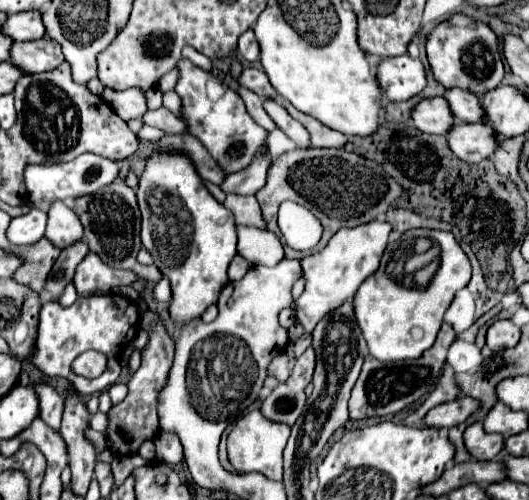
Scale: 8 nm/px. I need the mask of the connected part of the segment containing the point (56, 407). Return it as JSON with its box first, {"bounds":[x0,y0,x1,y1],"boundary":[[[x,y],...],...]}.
{"bounds":[35,384,63,430],"boundary":[[[35,384],[37,396],[41,400],[41,420],[53,428],[59,430],[61,426],[61,414],[63,414],[63,400],[61,396],[49,386],[49,384]]]}

